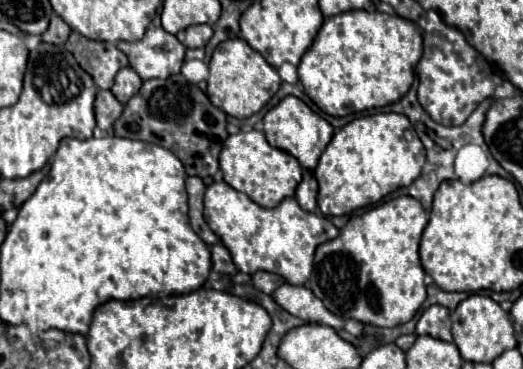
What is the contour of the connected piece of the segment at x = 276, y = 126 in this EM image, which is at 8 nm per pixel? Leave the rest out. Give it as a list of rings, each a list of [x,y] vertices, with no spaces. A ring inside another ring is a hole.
[[[286,96],[280,104],[276,104],[272,110],[266,112],[262,122],[264,122],[264,134],[266,134],[268,144],[292,154],[300,162],[300,166],[310,168],[310,170],[316,168],[320,154],[324,152],[324,148],[328,146],[328,142],[332,140],[332,134],[334,134],[334,128],[322,116],[312,112],[296,96]]]

